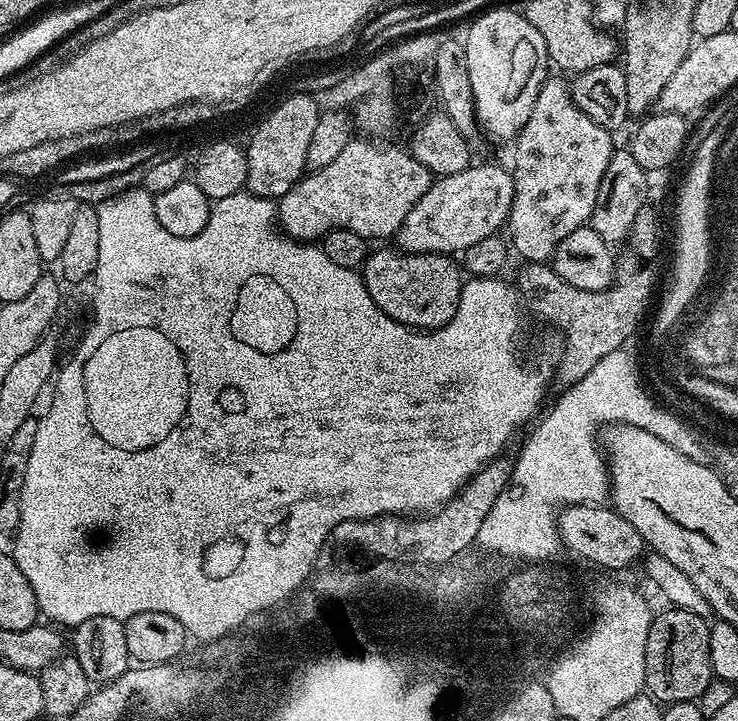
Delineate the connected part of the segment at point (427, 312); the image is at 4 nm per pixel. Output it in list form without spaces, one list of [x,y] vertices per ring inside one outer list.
[[[369,251],[362,265],[364,285],[378,310],[413,330],[446,326],[458,310],[460,292],[464,288],[461,265],[442,252],[391,251]]]

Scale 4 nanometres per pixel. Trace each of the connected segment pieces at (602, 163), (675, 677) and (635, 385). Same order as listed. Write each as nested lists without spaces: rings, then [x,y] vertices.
[[[549,75],[542,90],[538,90],[538,98],[534,98],[534,110],[530,110],[530,118],[526,118],[522,130],[516,133],[516,149],[512,152],[510,163],[514,202],[508,215],[506,232],[510,237],[511,251],[528,260],[524,262],[543,264],[551,261],[557,246],[574,234],[574,230],[585,227],[591,221],[594,202],[598,198],[598,186],[602,186],[606,166],[610,166],[614,151],[612,136],[609,129],[603,128],[579,109],[572,97],[569,81],[563,75]]]
[[[669,607],[668,612],[657,611],[652,629],[646,638],[644,651],[644,686],[653,700],[665,705],[683,700],[699,701],[714,679],[710,666],[709,621],[690,610]]]
[[[621,350],[615,352],[614,354],[606,354],[606,358],[602,358],[600,362],[600,367],[596,368],[595,372],[592,372],[592,375],[585,376],[577,384],[565,387],[564,392],[560,396],[560,404],[556,404],[544,417],[540,420],[540,425],[533,430],[532,433],[528,436],[528,445],[525,446],[524,452],[520,453],[515,457],[515,461],[518,464],[517,475],[516,475],[516,492],[510,492],[508,496],[502,498],[502,506],[500,510],[496,510],[494,514],[488,514],[486,518],[486,523],[483,526],[482,531],[482,540],[486,542],[488,547],[498,548],[502,552],[510,552],[510,554],[518,555],[518,558],[522,562],[528,562],[528,560],[544,560],[552,551],[555,550],[556,544],[558,548],[558,526],[554,519],[554,512],[552,516],[552,508],[558,506],[557,508],[565,508],[574,504],[594,504],[597,506],[603,505],[605,501],[609,499],[610,496],[610,477],[608,474],[608,465],[606,463],[605,453],[602,451],[601,445],[598,443],[598,432],[596,436],[596,424],[604,424],[603,426],[611,426],[613,424],[629,424],[630,426],[638,426],[642,430],[650,430],[650,434],[654,434],[658,438],[662,438],[662,442],[666,442],[670,446],[674,446],[682,454],[687,456],[692,456],[694,450],[692,449],[692,436],[688,433],[688,428],[683,424],[685,422],[679,415],[672,415],[668,412],[667,407],[661,406],[653,397],[650,395],[649,389],[648,392],[646,389],[640,385],[641,377],[636,371],[636,366],[632,361],[632,356],[627,353],[627,351]]]

